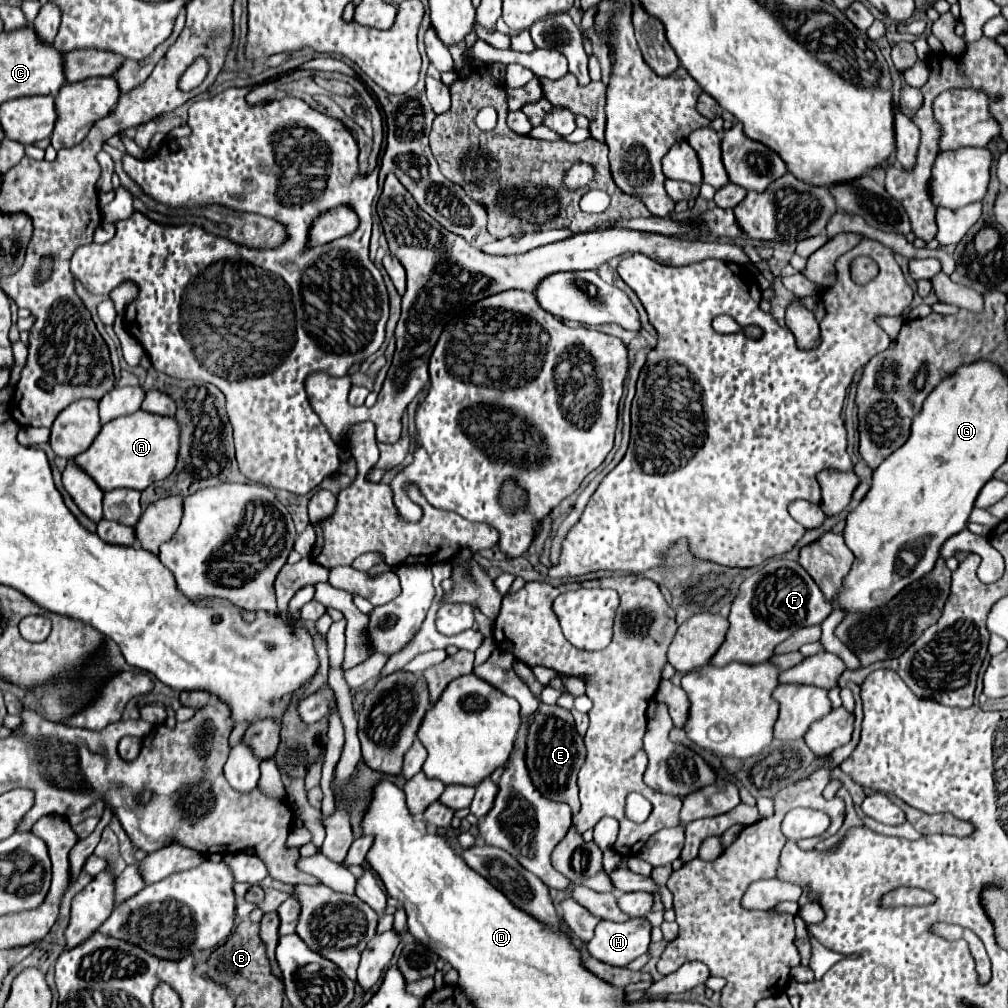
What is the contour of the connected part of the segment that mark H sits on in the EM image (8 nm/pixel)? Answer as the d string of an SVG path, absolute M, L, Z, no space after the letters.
M629 918L625 922L601 920L589 942L589 952L597 960L613 966L627 966L645 954L651 942L651 924L647 918Z

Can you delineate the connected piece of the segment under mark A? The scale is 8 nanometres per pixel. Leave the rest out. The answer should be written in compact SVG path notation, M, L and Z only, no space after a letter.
M137 410L131 416L121 416L103 424L99 436L93 444L75 456L75 462L99 484L103 492L115 488L145 490L149 484L165 480L177 462L179 450L179 426L175 418L161 418L159 414L149 414Z

